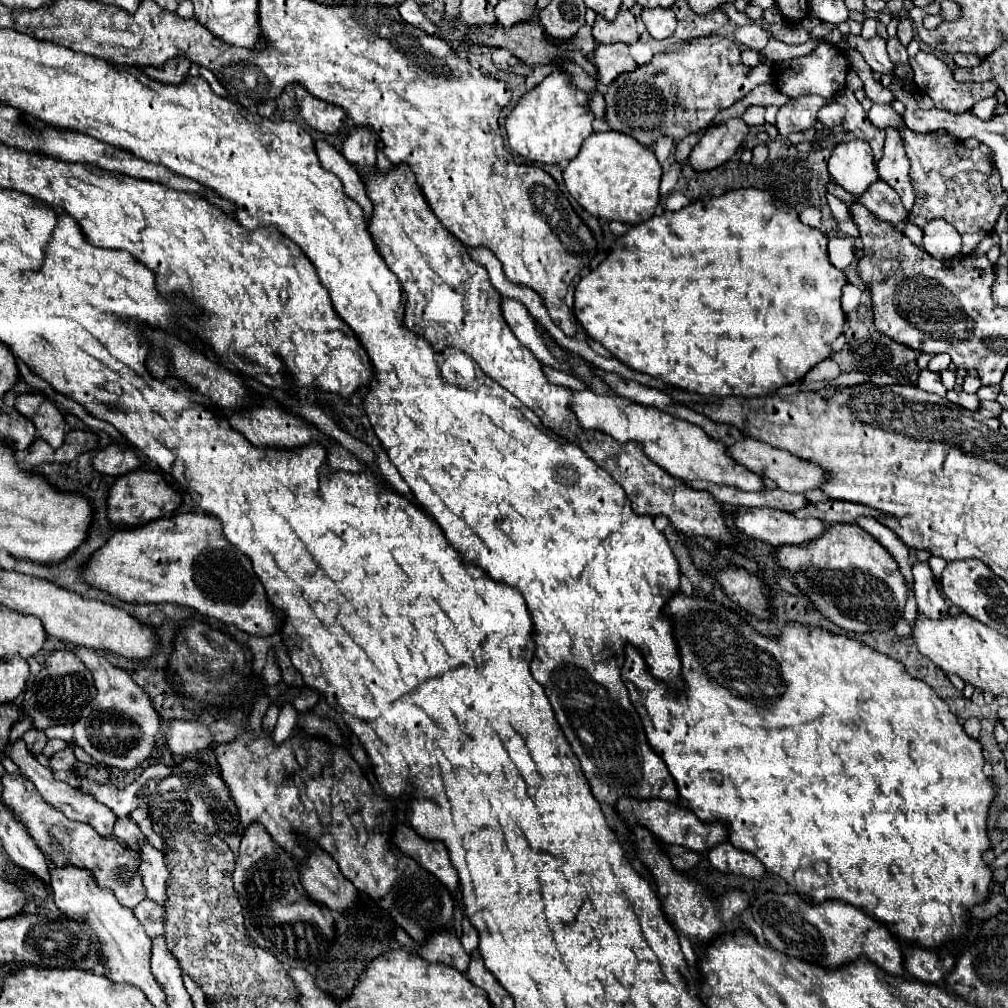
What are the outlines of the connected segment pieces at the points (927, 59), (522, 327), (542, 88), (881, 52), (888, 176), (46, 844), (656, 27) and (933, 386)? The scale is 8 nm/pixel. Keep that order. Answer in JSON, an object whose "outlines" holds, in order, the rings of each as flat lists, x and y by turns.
{"outlines":[[[919,52,915,58,909,60,909,64,911,64,913,72,915,72,913,82,919,86,919,90,923,90,927,96,933,98,933,102,935,102,937,108,943,108,943,110,969,112,977,100,989,98,997,90,997,84,995,82,983,82,983,84,975,84,975,82,963,84,963,82,957,82,953,78,951,70,947,68,947,64,941,58,937,58,935,54,931,54,931,52]],[[501,296,501,314,503,314,505,322,509,324,511,332,519,338,519,342,521,342,523,346,527,346,527,348,537,356,537,360,539,360,541,364,553,366,553,368,557,368,557,370,571,372,571,370,567,370,567,364,557,362,557,360,549,354,545,342,541,342,541,336,539,336,539,332,535,330,533,316,525,310,525,306,523,306,521,302]],[[553,72,531,92,525,92,505,118,509,146,527,162,565,166,573,160,583,140,593,132,593,112,587,104,587,94,575,88,567,74]],[[849,34,845,36,847,44,849,46,855,46,863,52,863,56,867,58,867,64,871,66,873,72,883,72,883,74,893,74,895,70,895,64,889,60,887,56,887,50,885,50,885,40,875,36,873,40,863,40,861,36,855,36,855,34]],[[889,126,885,132,887,132,885,150,883,158,877,162,877,170,881,180,885,180,889,186,893,186,893,190,897,190,903,206,911,210,915,202,915,192,909,178,909,158,903,148,903,134,899,128,893,126]],[[3,774,1,782,3,782,1,800,27,826,27,830,33,836,33,840,37,842,37,846,41,846,43,852,51,854,55,862,71,862,79,868,91,870,95,880,99,880,101,886,111,888,115,892,117,900,127,908,135,908,145,898,145,890,143,890,141,878,137,874,139,856,131,848,121,846,113,838,101,838,99,834,95,834,95,830,91,830,91,826,87,826,83,822,73,822,73,820,65,818,63,814,59,814,59,810,47,806,47,802,43,802,43,798,39,798,39,792,25,776]],[[647,8,647,10,643,10,641,20,643,20,647,32,657,40,669,38,677,26,677,18,671,8]],[[921,370,919,372,919,382,917,386,925,392,933,392,933,394,939,394,939,396,945,396,947,388,941,384,941,378,937,372,931,372,931,370]]]}

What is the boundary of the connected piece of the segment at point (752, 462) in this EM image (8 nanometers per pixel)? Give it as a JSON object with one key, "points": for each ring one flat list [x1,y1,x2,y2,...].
{"points":[[745,438,743,442,735,442,731,448,729,448,729,454,739,462,743,464,745,468,749,468,751,472,763,476,763,478,769,478,777,484,777,488,785,490,785,492,799,492,799,494,805,494,809,490,817,490,821,486,825,486,829,482,829,472,811,462,811,460,805,460,805,458,799,458,795,454,789,454,787,450,779,450,771,444,765,444,765,442,757,442,753,438]]}

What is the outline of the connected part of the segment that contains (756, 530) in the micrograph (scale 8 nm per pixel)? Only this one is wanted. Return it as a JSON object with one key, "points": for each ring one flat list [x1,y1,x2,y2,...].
{"points":[[739,508,735,512,737,528,749,538,759,538,773,546,803,544,823,536,831,524,815,518,797,518,791,512,773,508]]}

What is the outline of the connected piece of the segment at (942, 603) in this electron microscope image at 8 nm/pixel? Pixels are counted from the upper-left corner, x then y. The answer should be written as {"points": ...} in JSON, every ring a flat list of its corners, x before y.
{"points":[[927,562,913,564,913,580,915,580,915,600,917,612,929,620,941,620,947,616,949,604,939,594,935,586,935,576]]}

